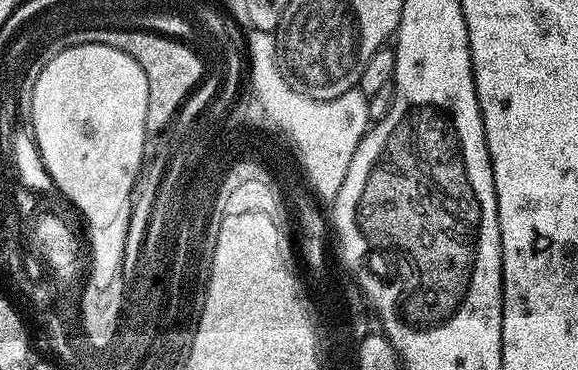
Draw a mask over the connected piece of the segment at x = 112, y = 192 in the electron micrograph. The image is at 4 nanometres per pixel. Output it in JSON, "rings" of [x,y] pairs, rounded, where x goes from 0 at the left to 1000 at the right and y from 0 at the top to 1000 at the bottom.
{"rings":[[[164,119],[125,124],[93,149],[78,176],[78,186],[66,203],[64,222],[59,224],[59,241],[54,265],[52,316],[55,316],[55,341],[52,357],[62,378],[62,397],[69,414],[71,435],[76,443],[78,462],[87,478],[97,481],[106,500],[118,508],[118,522],[131,541],[142,538],[147,551],[151,589],[159,597],[159,643],[163,676],[175,719],[182,724],[201,724],[204,700],[216,681],[215,659],[218,657],[216,616],[218,603],[225,603],[230,541],[232,503],[237,492],[239,470],[246,457],[246,416],[251,411],[251,368],[256,359],[253,343],[254,300],[254,219],[253,203],[247,200],[246,181],[225,149],[218,149],[199,122]]]}

